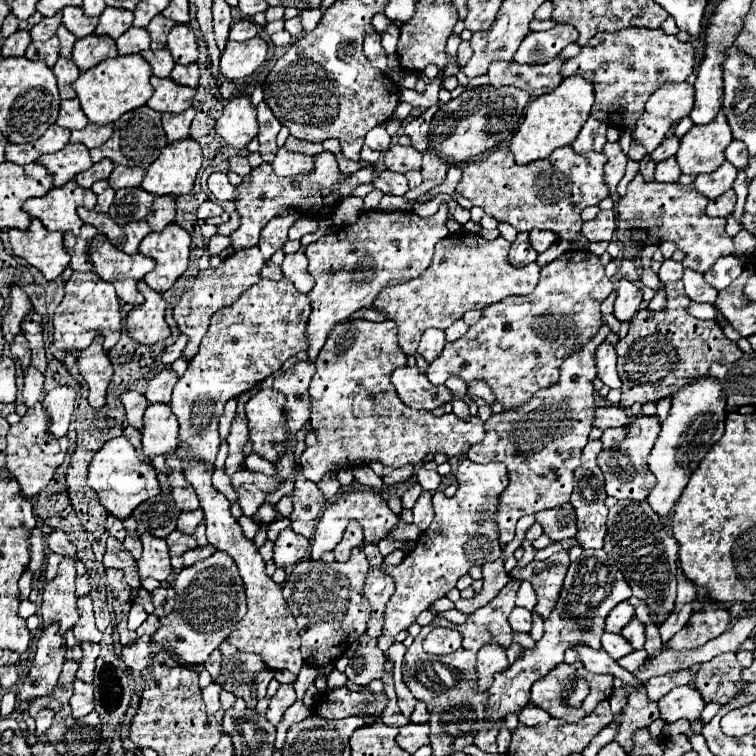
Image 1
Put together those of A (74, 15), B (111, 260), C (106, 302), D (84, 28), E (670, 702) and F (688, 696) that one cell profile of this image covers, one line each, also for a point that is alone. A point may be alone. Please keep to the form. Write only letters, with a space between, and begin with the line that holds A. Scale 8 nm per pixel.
A D
B
C
E F

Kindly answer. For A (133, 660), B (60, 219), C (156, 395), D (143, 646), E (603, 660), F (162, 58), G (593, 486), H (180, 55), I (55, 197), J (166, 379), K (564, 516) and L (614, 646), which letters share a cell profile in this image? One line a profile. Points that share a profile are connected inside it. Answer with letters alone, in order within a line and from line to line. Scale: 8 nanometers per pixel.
A D
B I
C J
E
F
G
H
K
L

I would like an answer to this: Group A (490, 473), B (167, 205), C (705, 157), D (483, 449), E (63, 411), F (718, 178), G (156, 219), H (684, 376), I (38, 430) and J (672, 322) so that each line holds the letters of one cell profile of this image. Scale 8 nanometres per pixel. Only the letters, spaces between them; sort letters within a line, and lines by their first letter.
A
B G
C
D
E
F
H J
I

